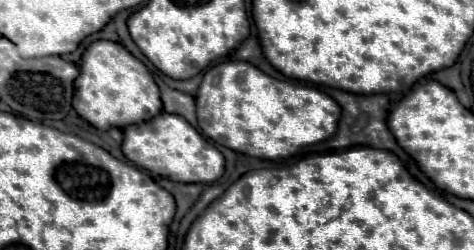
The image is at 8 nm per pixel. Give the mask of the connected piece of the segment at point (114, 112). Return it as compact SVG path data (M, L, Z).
M95 41L83 53L79 65L81 75L75 81L75 111L97 129L119 127L125 129L135 123L149 121L157 117L163 109L161 93L153 81L149 69L135 59L121 43L115 41Z

